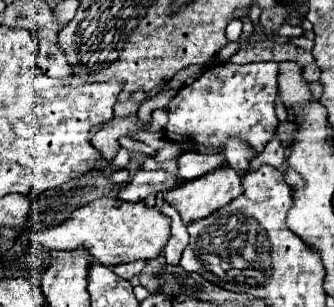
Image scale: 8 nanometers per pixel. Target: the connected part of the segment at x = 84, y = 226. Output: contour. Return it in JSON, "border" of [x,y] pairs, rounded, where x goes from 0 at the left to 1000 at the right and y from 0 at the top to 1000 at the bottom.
{"border":[[[305,642],[275,661],[234,674],[210,713],[186,733],[144,739],[132,752],[93,752],[87,785],[102,798],[126,798],[138,811],[228,811],[234,798],[257,798],[269,831],[293,844],[311,870],[341,870],[365,857],[395,857],[413,844],[449,850],[485,831],[509,759],[515,713],[491,700],[467,668],[443,674],[431,655],[377,661],[365,648]]]}

